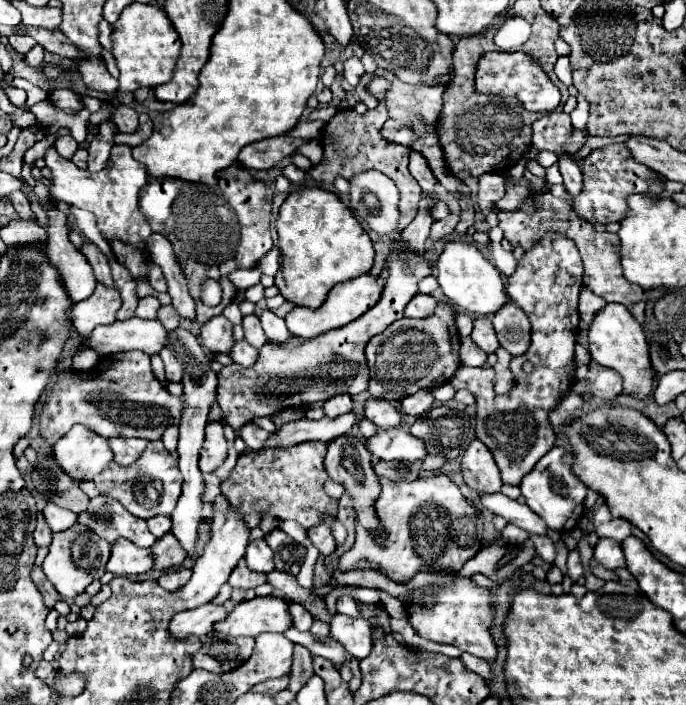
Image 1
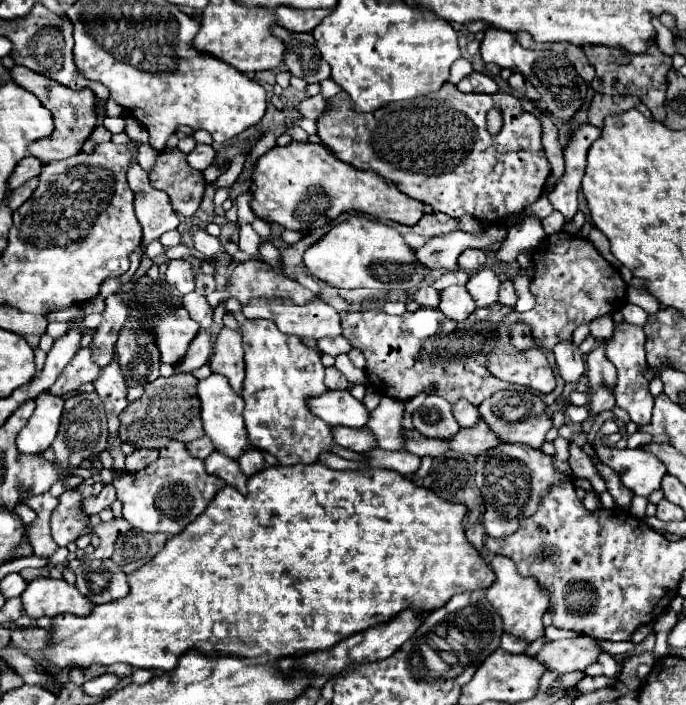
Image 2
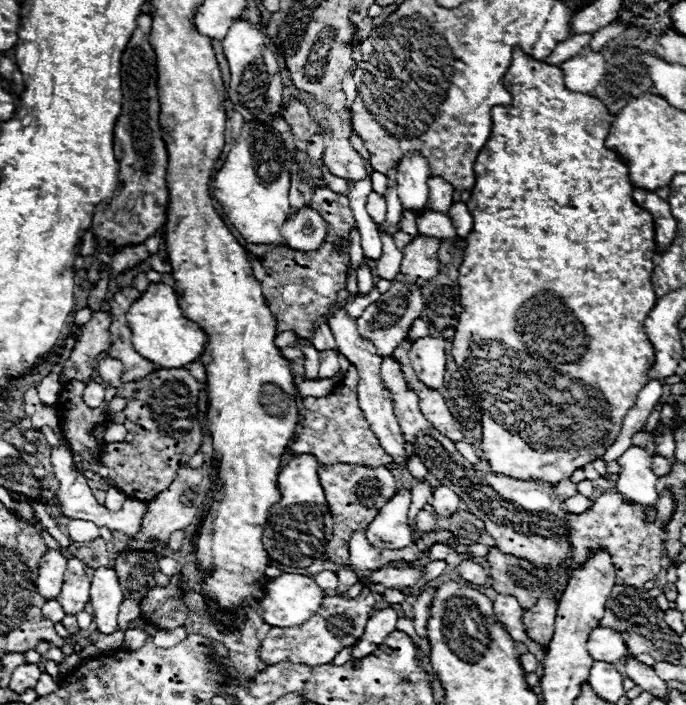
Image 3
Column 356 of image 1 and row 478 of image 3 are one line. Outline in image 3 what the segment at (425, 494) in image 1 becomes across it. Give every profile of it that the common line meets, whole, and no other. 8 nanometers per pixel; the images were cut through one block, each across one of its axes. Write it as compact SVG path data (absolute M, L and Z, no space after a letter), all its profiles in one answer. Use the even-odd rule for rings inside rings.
M514 50L512 66L504 76L504 84L506 90L512 94L512 102L508 106L492 108L492 120L494 120L492 138L488 138L484 150L480 150L474 164L476 186L472 188L472 196L466 202L474 218L474 228L466 238L464 260L458 268L460 304L464 310L458 316L456 336L450 348L450 354L454 356L460 374L478 388L484 400L484 408L480 408L482 410L480 448L492 472L524 480L542 480L550 484L556 484L562 478L570 478L574 470L582 468L586 462L600 458L606 452L606 448L612 446L612 442L618 438L622 430L622 420L626 412L634 406L634 400L642 390L642 386L650 382L648 370L656 362L654 346L650 344L648 334L644 332L644 320L658 300L650 282L650 274L654 270L650 256L656 250L652 216L632 200L630 192L634 188L628 176L628 168L620 162L620 158L612 150L604 146L604 138L608 136L610 122L614 116L598 98L580 92L570 92L562 80L564 74L558 66L532 60L522 50Z

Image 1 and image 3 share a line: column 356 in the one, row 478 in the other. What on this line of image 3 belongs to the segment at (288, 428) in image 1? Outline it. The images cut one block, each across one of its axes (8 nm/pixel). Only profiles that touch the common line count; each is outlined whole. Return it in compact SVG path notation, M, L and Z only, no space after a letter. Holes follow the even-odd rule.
M408 456L408 458L406 458L406 468L408 468L408 472L410 472L414 478L418 478L418 480L424 480L424 478L428 476L428 468L424 466L424 462L422 462L418 456Z

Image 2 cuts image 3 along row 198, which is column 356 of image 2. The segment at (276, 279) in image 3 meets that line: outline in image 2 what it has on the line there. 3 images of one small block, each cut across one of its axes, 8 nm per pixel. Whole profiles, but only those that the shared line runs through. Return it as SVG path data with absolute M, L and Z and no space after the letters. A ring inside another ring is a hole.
M420 308L416 312L404 312L400 316L390 316L384 310L366 310L366 312L348 312L341 319L342 336L358 348L366 356L366 376L370 386L378 394L386 394L396 400L410 400L418 396L420 392L428 392L428 384L436 384L436 392L444 396L448 402L456 402L460 398L466 398L474 406L478 406L482 400L492 396L498 390L508 390L508 384L496 380L490 372L484 368L484 352L490 348L490 334L460 334L454 330L452 334L442 334L440 326L446 322L446 316L438 308Z

